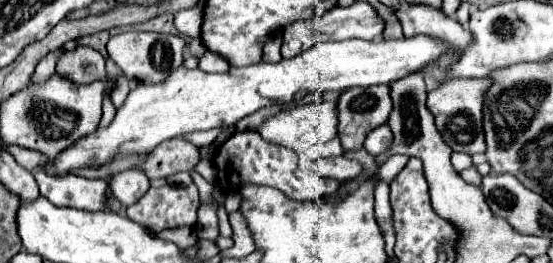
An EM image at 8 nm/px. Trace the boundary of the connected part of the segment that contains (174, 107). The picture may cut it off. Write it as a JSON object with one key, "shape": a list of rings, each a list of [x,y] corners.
{"shape":[[[411,37],[411,39],[397,39],[397,41],[363,41],[363,39],[347,39],[347,41],[335,41],[335,43],[317,43],[309,51],[293,57],[283,59],[279,63],[255,63],[245,67],[231,67],[229,73],[205,73],[201,69],[187,69],[179,67],[175,69],[161,85],[137,85],[129,91],[125,103],[117,109],[115,119],[107,127],[99,127],[95,133],[89,133],[85,137],[79,137],[75,143],[71,143],[67,149],[63,149],[57,157],[47,161],[47,165],[41,167],[43,173],[49,173],[51,177],[69,175],[77,169],[97,169],[119,155],[131,155],[131,153],[149,153],[149,149],[155,149],[161,141],[181,137],[185,133],[213,129],[213,127],[231,127],[245,115],[255,113],[261,107],[269,107],[273,103],[289,103],[303,99],[307,93],[313,91],[335,91],[341,93],[349,87],[371,87],[381,83],[393,83],[409,73],[419,71],[427,61],[437,59],[443,55],[447,47],[431,37]]]}

